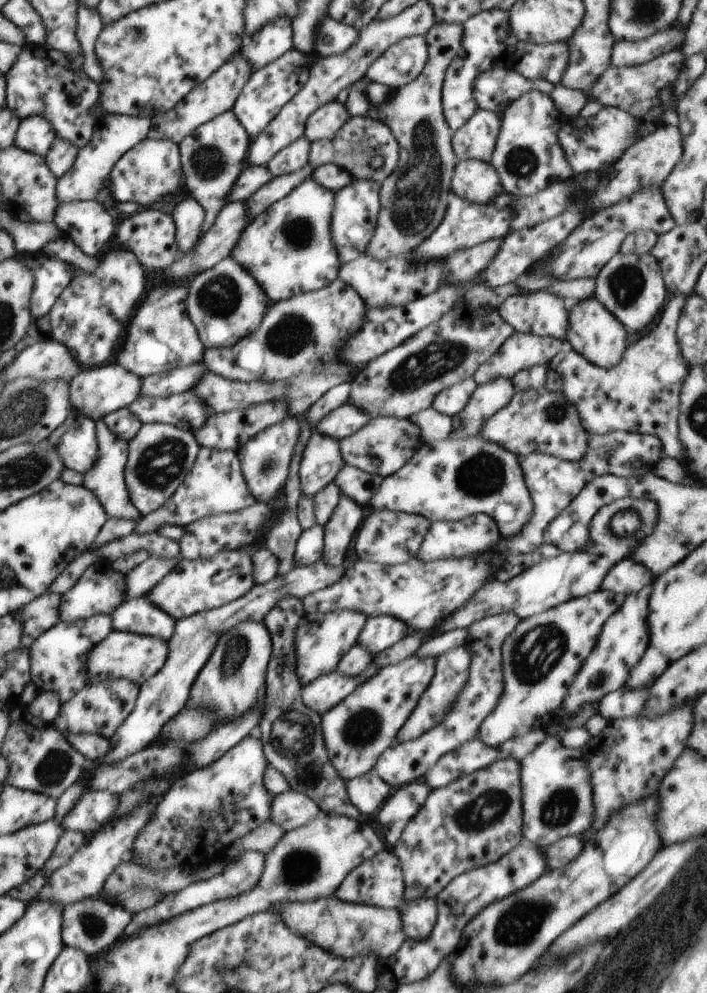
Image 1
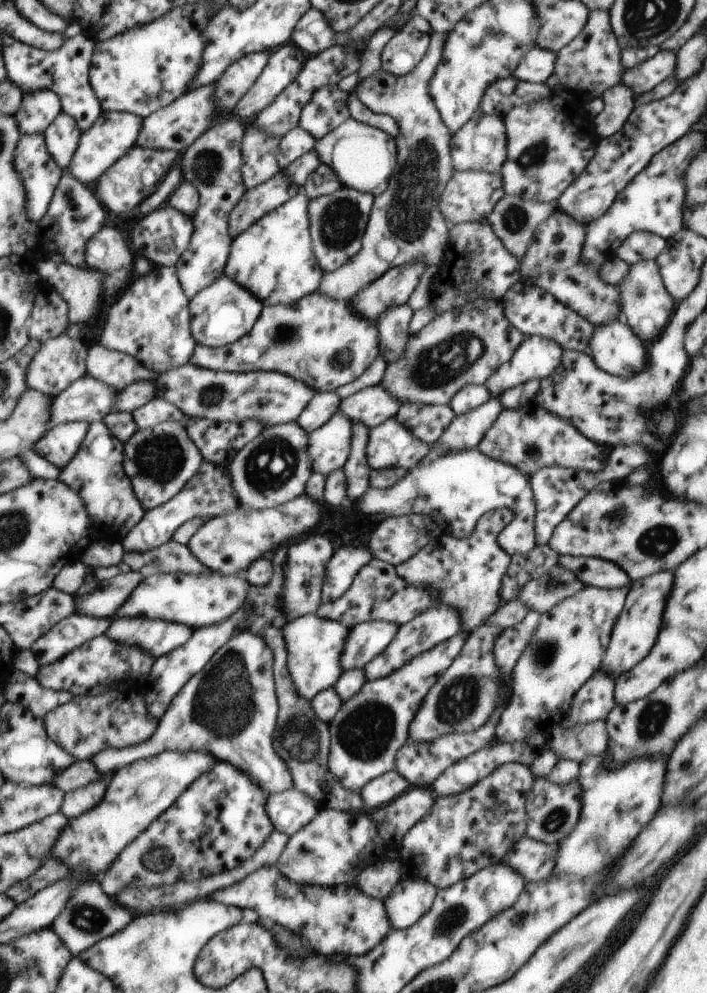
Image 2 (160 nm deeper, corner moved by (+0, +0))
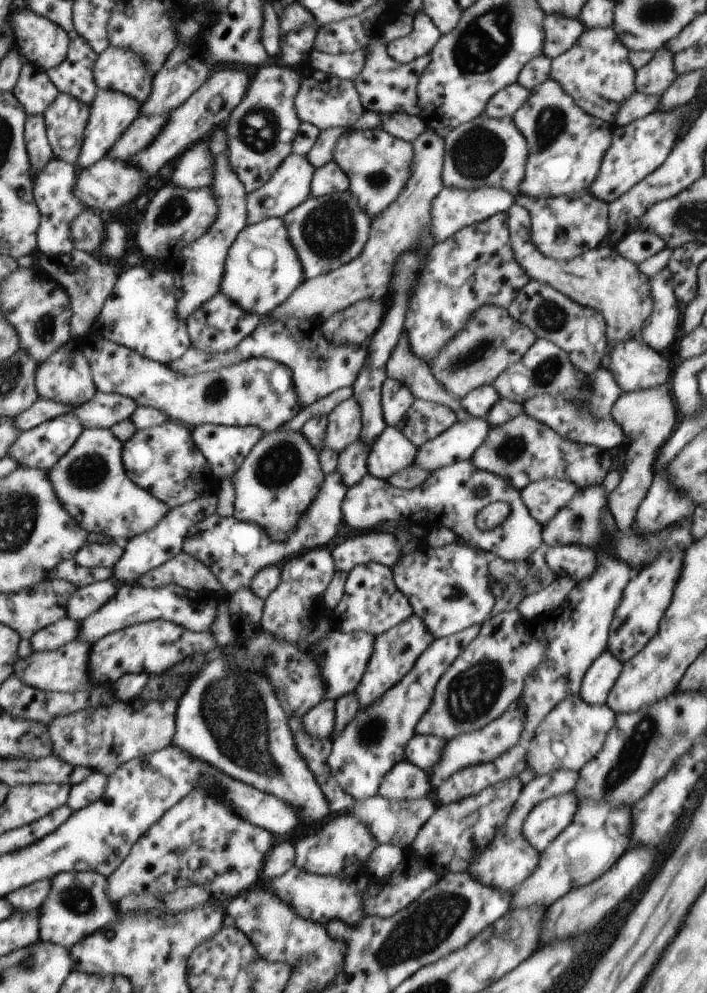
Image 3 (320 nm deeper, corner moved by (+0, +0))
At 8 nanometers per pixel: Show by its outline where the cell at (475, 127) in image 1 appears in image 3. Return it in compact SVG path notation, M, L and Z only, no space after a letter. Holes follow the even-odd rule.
M483 114L458 126L445 137L442 181L444 187L476 190L482 186L496 186L515 195L518 184L524 180L526 160L528 144L512 117L491 118Z

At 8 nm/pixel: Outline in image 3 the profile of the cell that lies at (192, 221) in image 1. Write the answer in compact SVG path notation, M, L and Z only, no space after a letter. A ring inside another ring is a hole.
M208 139L196 142L190 146L178 160L174 174L169 182L172 186L184 186L188 190L198 190L198 188L208 187L212 182L214 174L214 158L210 156Z

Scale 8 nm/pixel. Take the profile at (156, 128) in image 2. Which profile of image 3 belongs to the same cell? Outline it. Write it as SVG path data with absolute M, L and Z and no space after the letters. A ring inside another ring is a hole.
M142 116L136 122L125 130L124 134L114 142L114 146L110 148L106 158L112 160L128 161L136 152L148 148L148 144L154 142L154 138L158 138L162 126L164 126L166 118L164 116Z

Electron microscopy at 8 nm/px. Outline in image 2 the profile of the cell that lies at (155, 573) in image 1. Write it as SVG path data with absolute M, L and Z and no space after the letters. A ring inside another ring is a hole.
M130 571L99 581L95 589L75 600L75 612L96 618L111 617L143 578Z

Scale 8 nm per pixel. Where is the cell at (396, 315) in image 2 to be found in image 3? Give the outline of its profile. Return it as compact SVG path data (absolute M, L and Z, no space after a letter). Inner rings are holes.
M402 334L396 348L392 348L390 357L386 362L386 376L392 378L402 386L408 386L414 398L430 400L447 406L454 411L457 422L461 423L471 418L471 414L464 408L462 399L448 392L441 382L432 378L428 363L414 356L408 348L406 334Z

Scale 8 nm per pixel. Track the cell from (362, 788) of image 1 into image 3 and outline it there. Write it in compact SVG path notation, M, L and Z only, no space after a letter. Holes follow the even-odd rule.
M405 759L400 764L395 764L382 778L377 795L380 798L403 801L433 797L433 791L429 774Z

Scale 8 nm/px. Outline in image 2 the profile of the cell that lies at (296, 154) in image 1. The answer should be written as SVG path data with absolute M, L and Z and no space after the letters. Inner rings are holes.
M299 124L281 138L277 156L281 169L287 169L297 158L315 148L315 139Z

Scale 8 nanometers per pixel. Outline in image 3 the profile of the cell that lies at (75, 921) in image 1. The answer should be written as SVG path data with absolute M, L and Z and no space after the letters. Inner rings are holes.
M60 872L52 878L48 896L40 906L40 940L60 944L64 948L74 946L78 940L90 936L90 932L106 928L116 918L114 905L107 899L107 877L90 872Z

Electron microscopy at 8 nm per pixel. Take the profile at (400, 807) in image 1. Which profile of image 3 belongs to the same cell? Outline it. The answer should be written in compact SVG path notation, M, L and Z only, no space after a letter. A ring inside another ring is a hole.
M375 795L364 800L355 800L346 814L352 815L366 826L378 845L391 844L404 850L414 842L416 835L436 812L437 807L438 804L433 797L395 801Z

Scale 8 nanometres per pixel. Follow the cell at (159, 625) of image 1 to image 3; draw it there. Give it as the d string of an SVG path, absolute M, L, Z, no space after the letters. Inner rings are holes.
M152 620L125 627L104 636L92 645L88 674L94 684L116 683L124 674L160 675L168 668L176 666L196 650L206 652L209 657L216 648L216 637L212 632L191 632L165 620Z

